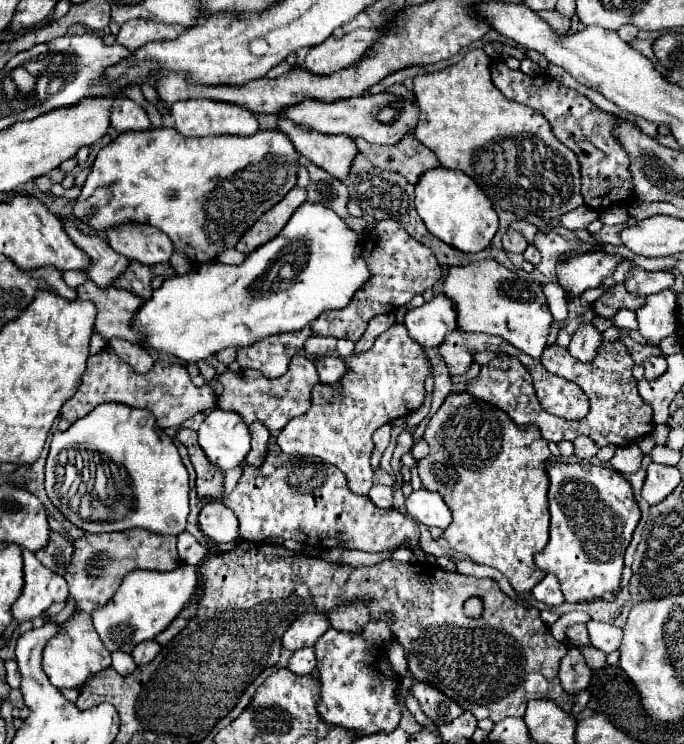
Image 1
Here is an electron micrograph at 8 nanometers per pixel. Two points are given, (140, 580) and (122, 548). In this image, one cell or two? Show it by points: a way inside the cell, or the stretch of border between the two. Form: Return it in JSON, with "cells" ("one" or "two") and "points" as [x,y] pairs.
{"cells":"two","points":[[90,614],[107,606],[107,603],[113,598],[121,583],[123,583],[123,579],[131,571],[144,569],[169,572],[174,571],[183,563]]}

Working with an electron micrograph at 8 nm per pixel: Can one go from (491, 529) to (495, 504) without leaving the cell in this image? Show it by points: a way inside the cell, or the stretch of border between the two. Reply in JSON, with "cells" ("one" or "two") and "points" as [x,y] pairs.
{"cells":"one","points":[[489,514]]}

